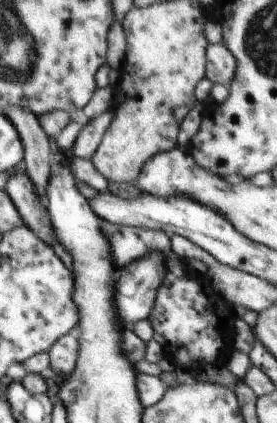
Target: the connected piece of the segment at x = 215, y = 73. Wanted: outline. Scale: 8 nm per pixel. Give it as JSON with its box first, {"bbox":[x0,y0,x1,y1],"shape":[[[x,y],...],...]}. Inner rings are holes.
{"bbox":[206,43,236,87],"shape":[[[222,43],[206,48],[206,78],[229,87],[236,74],[236,58]]]}

